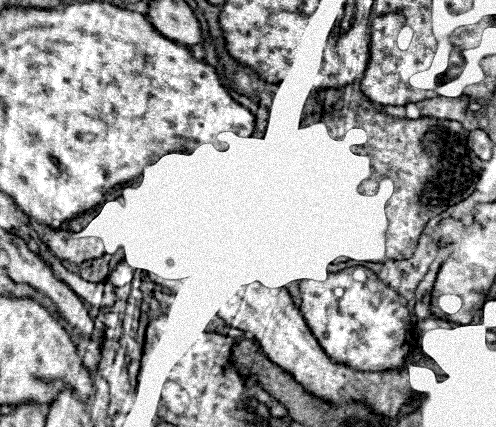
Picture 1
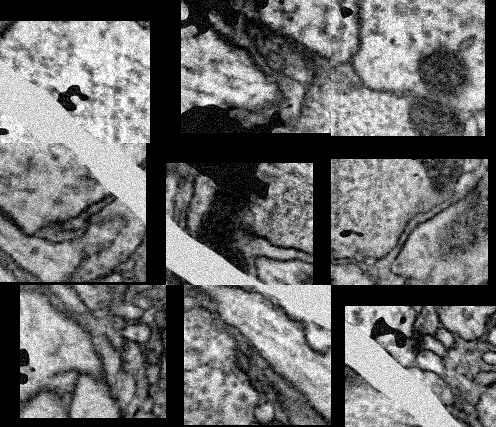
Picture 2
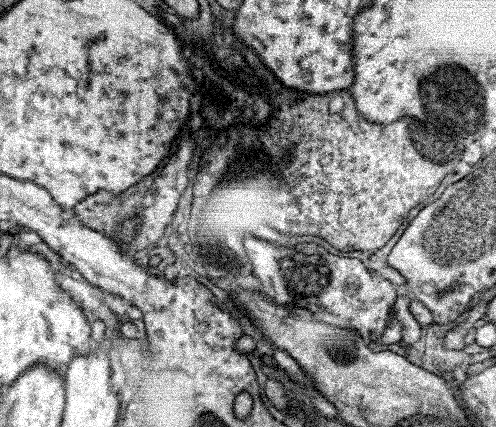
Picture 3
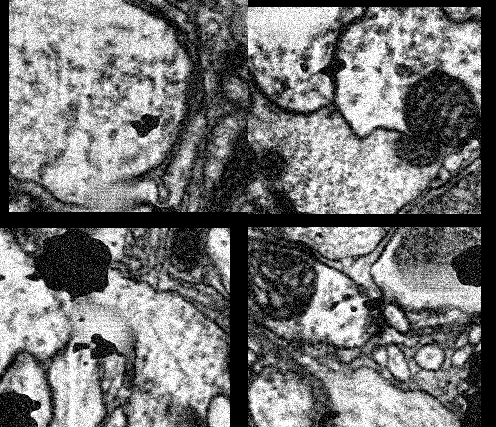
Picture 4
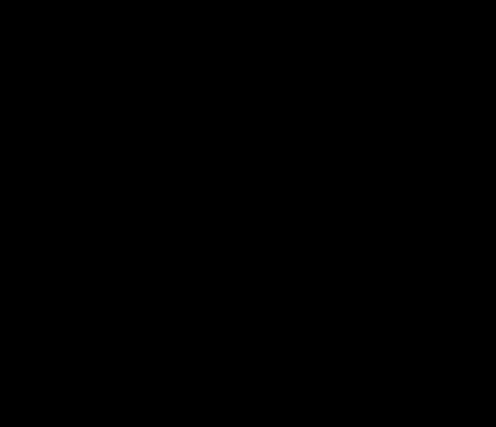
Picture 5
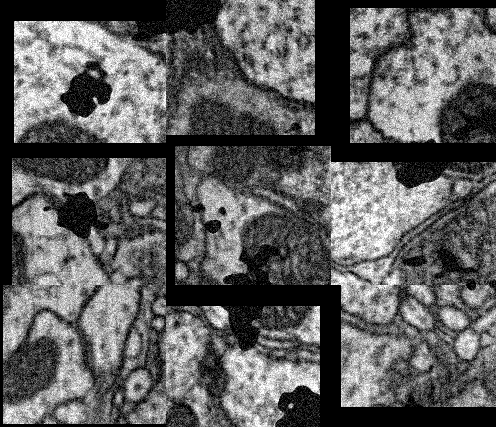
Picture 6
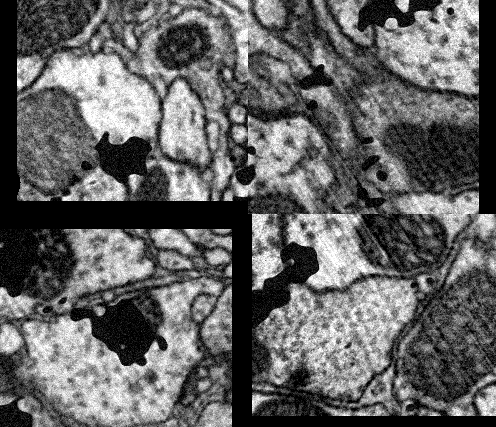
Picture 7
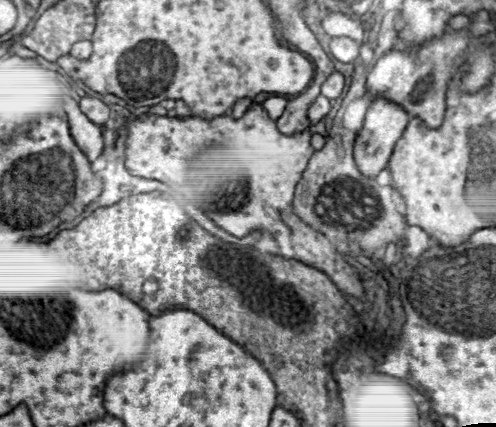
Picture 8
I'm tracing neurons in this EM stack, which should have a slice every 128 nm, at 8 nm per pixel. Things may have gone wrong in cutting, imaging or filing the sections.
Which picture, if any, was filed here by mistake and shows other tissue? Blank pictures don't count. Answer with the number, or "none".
none

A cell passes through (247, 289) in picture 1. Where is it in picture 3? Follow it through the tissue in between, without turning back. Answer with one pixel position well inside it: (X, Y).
(373, 391)

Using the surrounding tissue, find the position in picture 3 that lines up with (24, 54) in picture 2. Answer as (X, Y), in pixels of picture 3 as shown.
(29, 47)

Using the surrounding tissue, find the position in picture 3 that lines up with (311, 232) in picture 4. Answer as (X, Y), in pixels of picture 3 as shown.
(327, 219)

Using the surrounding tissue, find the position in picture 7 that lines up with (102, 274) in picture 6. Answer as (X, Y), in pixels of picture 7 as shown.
(146, 99)

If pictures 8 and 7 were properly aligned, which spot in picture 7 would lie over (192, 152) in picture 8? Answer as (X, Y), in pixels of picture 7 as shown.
(59, 262)

